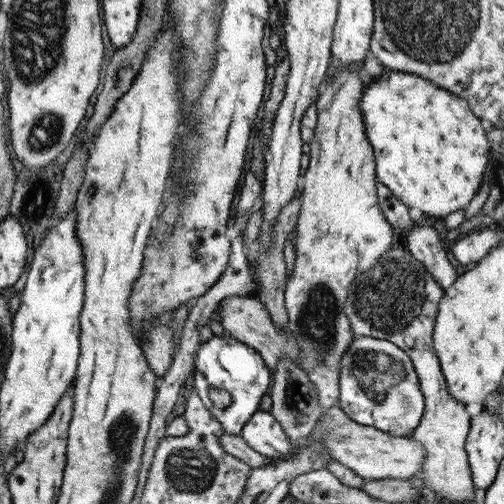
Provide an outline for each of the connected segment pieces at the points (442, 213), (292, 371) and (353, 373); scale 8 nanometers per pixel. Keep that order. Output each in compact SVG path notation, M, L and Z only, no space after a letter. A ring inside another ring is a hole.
M384 69L379 78L371 80L366 79L361 99L359 99L359 112L361 112L364 122L365 136L367 137L374 154L374 172L376 181L387 188L395 198L400 199L406 207L417 208L417 210L421 210L423 214L433 216L436 219L444 219L448 214L451 214L456 210L461 210L462 208L464 209L469 204L472 196L475 196L475 193L480 187L479 185L481 185L483 173L485 173L485 168L488 165L489 148L487 139L485 138L485 124L472 114L472 111L468 108L465 100L457 98L457 96L451 94L447 90L431 85L431 82L427 79L409 73Z
M282 356L280 361L271 369L273 384L271 384L271 409L268 413L281 425L285 436L296 442L297 446L306 446L310 430L321 416L323 409L317 400L317 390L307 375L290 358Z
M354 336L341 355L337 400L347 418L391 436L410 436L423 416L424 398L410 358L397 345L370 336Z

